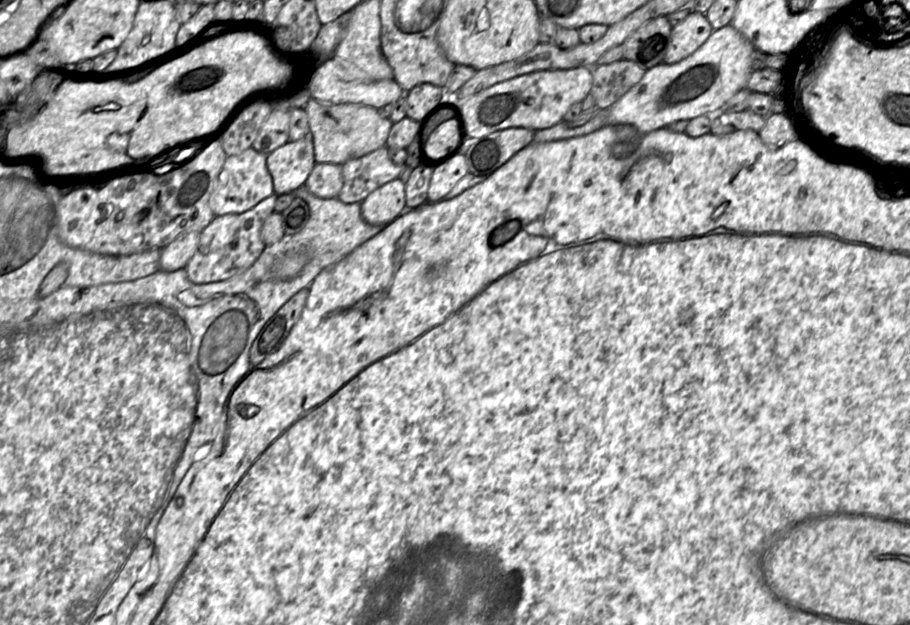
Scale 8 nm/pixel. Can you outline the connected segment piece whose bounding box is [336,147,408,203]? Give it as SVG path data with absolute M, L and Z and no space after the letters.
M382 147L362 157L351 159L341 165L343 186L337 199L343 203L361 203L371 192L384 184L404 178L406 166L394 163L388 155L388 148Z

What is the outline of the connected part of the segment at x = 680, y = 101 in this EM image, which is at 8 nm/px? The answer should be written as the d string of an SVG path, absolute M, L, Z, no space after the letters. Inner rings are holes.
M731 24L714 30L693 54L675 63L660 63L646 70L642 79L608 108L606 125L630 124L647 134L678 120L691 120L701 115L716 115L738 91L745 88L752 71L753 44Z

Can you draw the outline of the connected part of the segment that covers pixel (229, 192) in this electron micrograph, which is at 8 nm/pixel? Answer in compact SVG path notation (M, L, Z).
M252 147L238 155L227 156L209 199L210 208L215 216L243 213L274 194L266 160L267 155L257 152Z

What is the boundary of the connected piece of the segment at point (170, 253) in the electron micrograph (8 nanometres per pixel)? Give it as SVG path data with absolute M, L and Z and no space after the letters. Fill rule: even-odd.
M187 232L161 249L160 270L172 272L185 268L198 249L201 232Z

